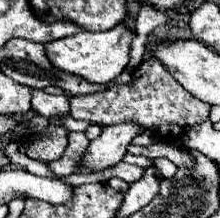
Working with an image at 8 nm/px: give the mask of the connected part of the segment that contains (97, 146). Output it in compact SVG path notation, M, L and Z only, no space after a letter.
M125 121L119 125L109 125L103 129L103 133L91 141L87 153L85 153L85 161L79 167L77 173L91 173L91 171L103 171L107 167L113 167L121 161L121 157L125 155L127 145L133 141L133 137L137 137L141 131L145 131L143 125L133 123L133 121Z

